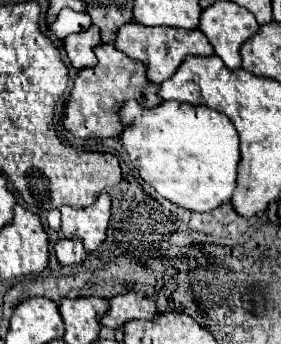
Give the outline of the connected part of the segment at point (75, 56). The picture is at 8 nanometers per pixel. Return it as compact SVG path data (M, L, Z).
M89 26L85 32L79 34L71 34L63 40L63 48L67 52L67 58L71 62L71 66L75 66L77 70L87 68L87 66L95 66L95 54L93 48L95 44L99 44L99 28Z

